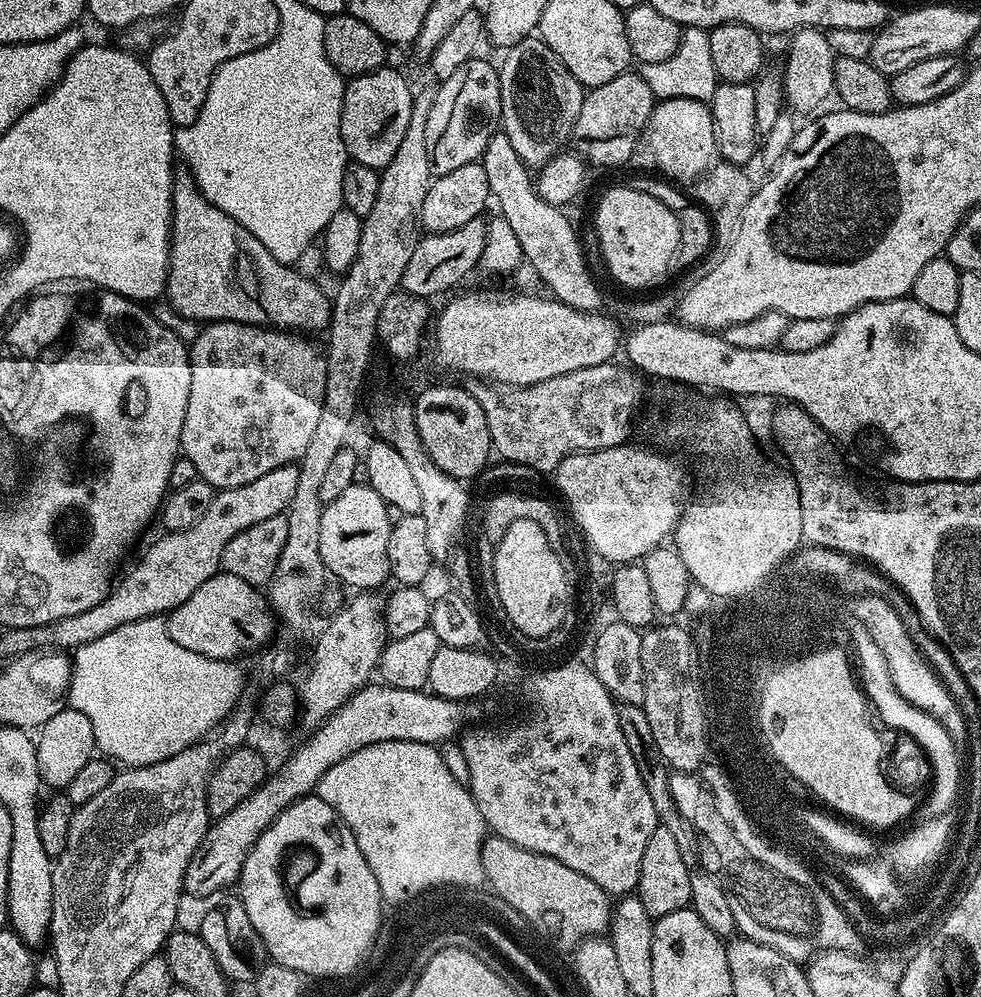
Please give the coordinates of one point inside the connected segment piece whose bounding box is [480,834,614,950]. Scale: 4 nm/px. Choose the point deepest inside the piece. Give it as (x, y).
(565, 908)

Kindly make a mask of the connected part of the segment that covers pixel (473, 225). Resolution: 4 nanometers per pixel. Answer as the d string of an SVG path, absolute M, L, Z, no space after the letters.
M478 219L466 222L466 226L458 226L458 230L421 235L400 279L400 288L425 298L433 298L432 296L438 295L439 292L451 293L455 284L462 283L470 272L477 271L482 250L486 250L487 233L487 223Z

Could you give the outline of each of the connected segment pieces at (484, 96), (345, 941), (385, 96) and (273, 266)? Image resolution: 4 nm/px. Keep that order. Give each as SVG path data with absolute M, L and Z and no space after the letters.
M481 58L466 61L450 78L439 81L435 89L433 106L426 119L426 150L429 152L429 166L433 177L450 174L450 170L458 170L458 166L475 164L481 159L490 142L490 138L501 127L502 94L500 93L500 73L497 65L487 64Z
M309 794L285 808L277 816L276 821L258 838L258 842L254 842L240 871L238 895L246 906L246 914L250 914L250 922L254 922L254 930L258 930L265 953L275 963L290 966L290 970L298 970L305 978L312 978L316 974L345 973L347 969L353 969L355 966L357 955L363 952L365 943L371 935L374 914L378 910L378 897L374 894L374 884L374 874L370 866L366 866L366 858L362 858L362 850L358 850L358 842L354 834L340 821L340 816L334 810L334 806L330 806L318 794Z
M385 66L351 77L344 86L342 102L342 142L349 157L362 166L383 170L398 153L410 124L414 88L408 85L399 68Z
M177 175L172 182L172 234L168 246L168 282L166 285L166 300L170 307L178 314L195 322L215 322L217 320L233 320L239 324L255 324L257 326L271 326L277 330L304 330L309 324L314 331L323 333L328 325L332 322L332 300L316 285L317 281L309 276L305 276L303 272L295 267L278 262L278 258L274 258L274 254L270 254L270 250L266 250L266 246L262 246L262 242L258 242L258 238L254 238L254 234L250 234L250 230L246 230L234 218L227 216L222 210L218 210L218 206L214 206L210 201L200 193L200 188L196 185L191 175Z

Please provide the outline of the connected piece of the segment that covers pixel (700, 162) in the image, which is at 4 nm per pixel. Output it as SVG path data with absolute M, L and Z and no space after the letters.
M660 100L652 111L650 132L656 135L656 164L669 181L691 186L718 163L711 107L702 100Z

